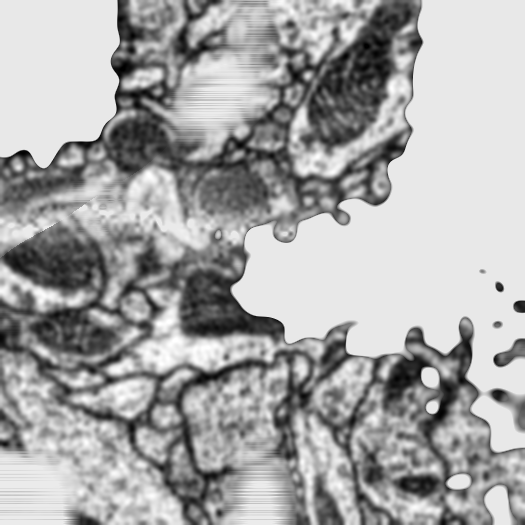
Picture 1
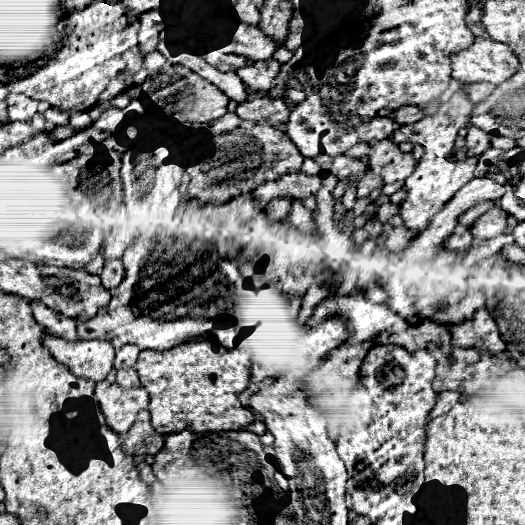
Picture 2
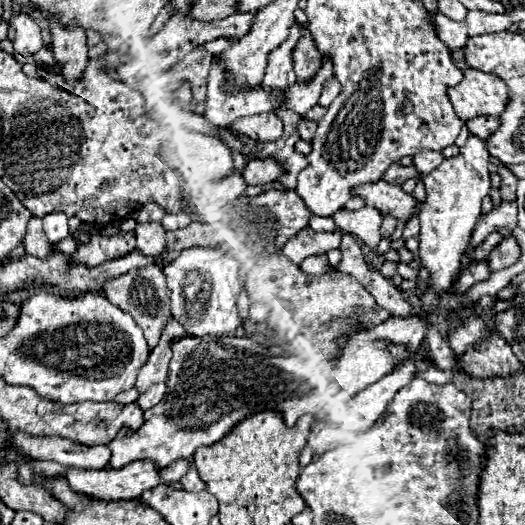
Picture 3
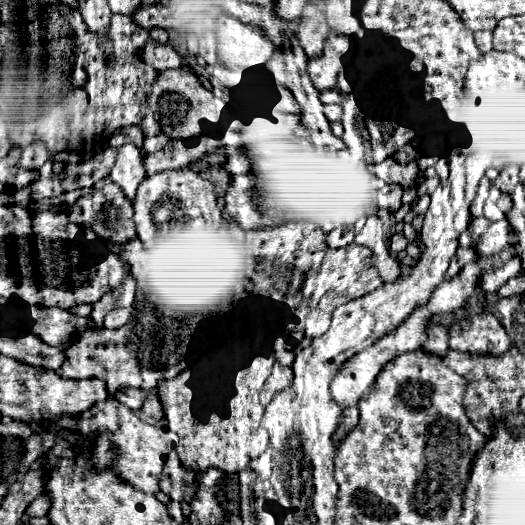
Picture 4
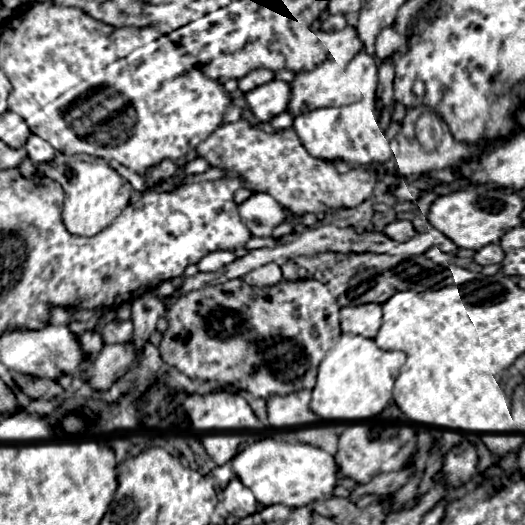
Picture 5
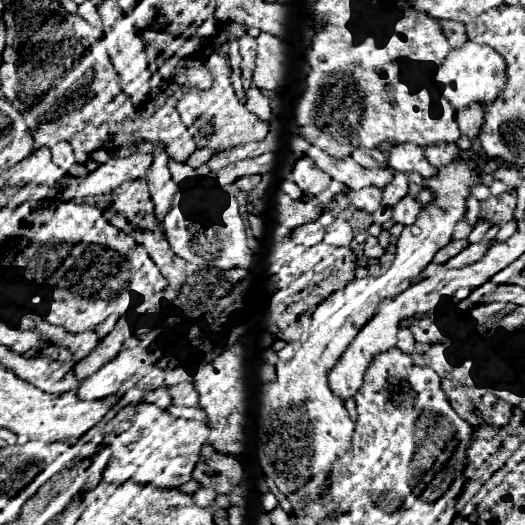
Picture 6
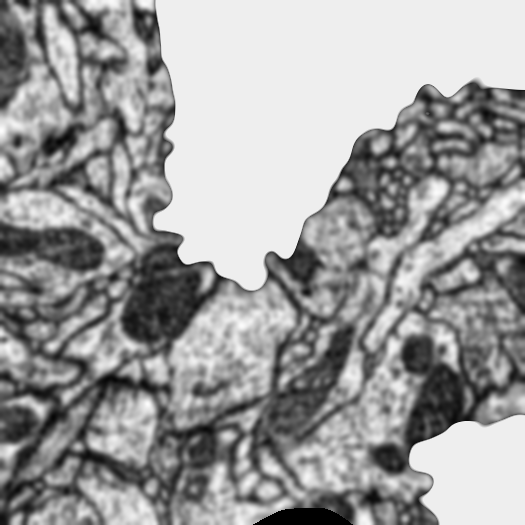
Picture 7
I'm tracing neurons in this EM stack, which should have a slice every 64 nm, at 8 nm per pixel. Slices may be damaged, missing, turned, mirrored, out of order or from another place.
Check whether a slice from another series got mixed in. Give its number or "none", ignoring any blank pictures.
5

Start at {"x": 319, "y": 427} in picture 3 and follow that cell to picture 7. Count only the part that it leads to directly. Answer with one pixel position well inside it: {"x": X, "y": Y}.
{"x": 295, "y": 352}

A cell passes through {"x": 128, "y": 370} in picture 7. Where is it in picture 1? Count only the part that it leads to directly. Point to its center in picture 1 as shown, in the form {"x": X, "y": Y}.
{"x": 171, "y": 386}

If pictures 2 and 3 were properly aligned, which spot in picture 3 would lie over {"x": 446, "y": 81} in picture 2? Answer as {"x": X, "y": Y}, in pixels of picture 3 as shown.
{"x": 456, "y": 119}

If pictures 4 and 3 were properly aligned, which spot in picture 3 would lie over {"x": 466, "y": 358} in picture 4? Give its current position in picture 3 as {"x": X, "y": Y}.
{"x": 473, "y": 378}

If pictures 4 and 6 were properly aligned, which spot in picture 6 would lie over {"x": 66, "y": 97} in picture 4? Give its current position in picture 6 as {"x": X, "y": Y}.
{"x": 87, "y": 103}

